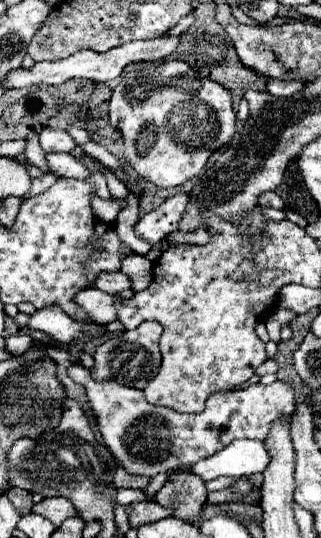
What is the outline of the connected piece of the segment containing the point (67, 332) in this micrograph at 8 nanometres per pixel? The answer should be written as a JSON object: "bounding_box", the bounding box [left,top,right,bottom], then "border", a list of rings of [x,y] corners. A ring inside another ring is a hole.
{"bounding_box":[28,306,106,342],"border":[[[46,306],[42,310],[36,310],[30,316],[28,328],[42,330],[60,342],[72,342],[72,340],[78,340],[84,336],[96,338],[96,336],[102,336],[106,332],[106,328],[102,324],[74,322],[68,314],[62,312],[60,306]]]}

